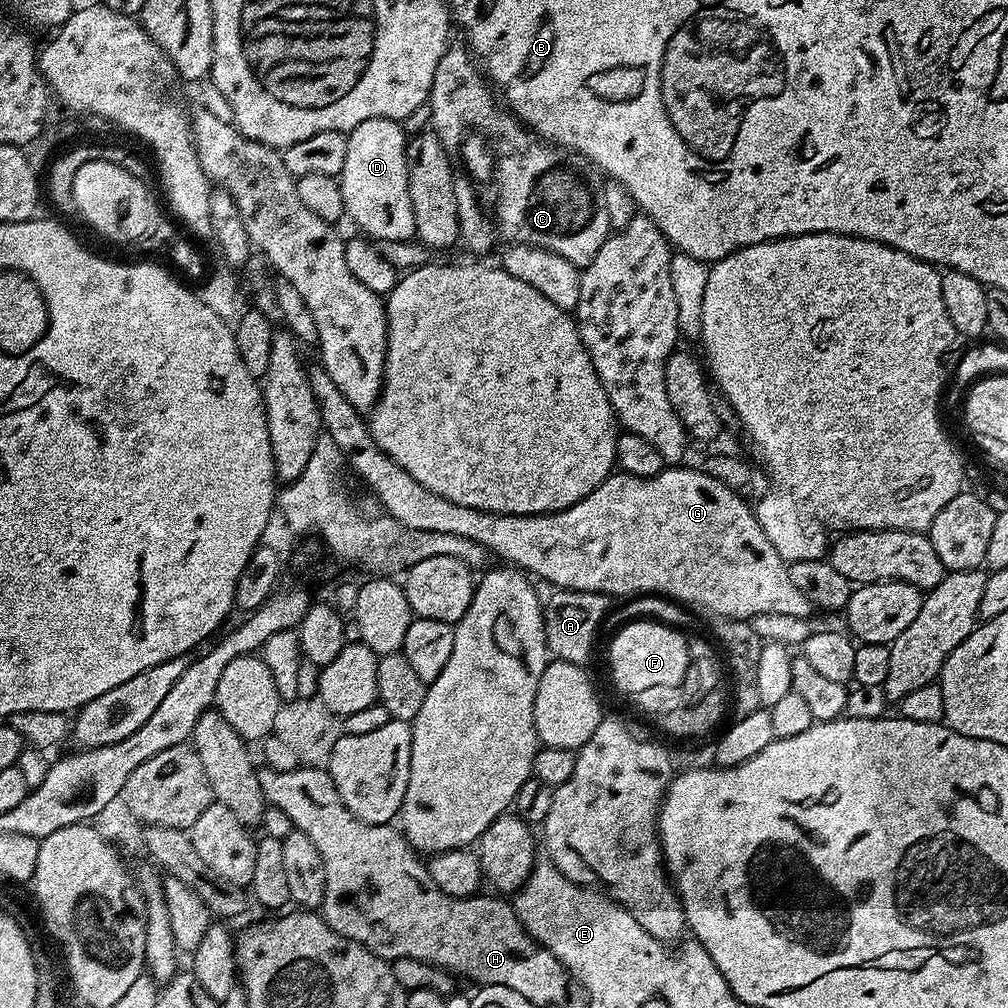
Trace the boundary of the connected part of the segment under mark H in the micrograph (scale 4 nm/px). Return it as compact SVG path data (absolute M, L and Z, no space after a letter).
M264 766L259 769L259 773L265 805L273 804L274 806L278 806L278 810L282 810L290 817L293 829L306 834L306 838L310 838L310 842L314 842L318 854L322 854L322 866L326 866L326 894L324 895L324 903L322 905L322 915L324 921L338 935L358 942L363 948L369 948L376 956L383 956L389 962L398 958L414 958L415 960L424 960L427 964L435 964L436 967L443 968L445 972L453 973L457 977L465 976L468 980L477 980L475 983L480 986L485 984L510 986L510 990L515 990L516 993L522 994L522 998L526 998L534 1006L556 1004L567 994L568 984L570 985L568 972L558 962L558 958L554 958L554 954L550 950L546 950L525 930L522 922L516 916L515 907L509 901L508 904L504 901L507 899L501 898L496 894L491 894L492 896L477 894L459 900L450 894L442 894L442 890L438 890L438 886L434 886L434 878L430 878L427 863L421 859L416 849L408 843L403 831L392 824L367 824L358 818L354 818L354 814L350 814L350 810L346 810L346 802L342 802L342 798L338 794L338 788L334 786L330 774L323 767L298 766L294 770L282 770L279 772L273 768Z

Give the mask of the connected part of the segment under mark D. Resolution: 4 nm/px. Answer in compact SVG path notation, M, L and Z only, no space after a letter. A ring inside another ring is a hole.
M370 118L347 133L346 166L342 166L340 189L347 219L357 224L359 231L373 241L412 240L416 235L414 206L410 206L410 186L408 185L408 140L401 121L386 118Z

